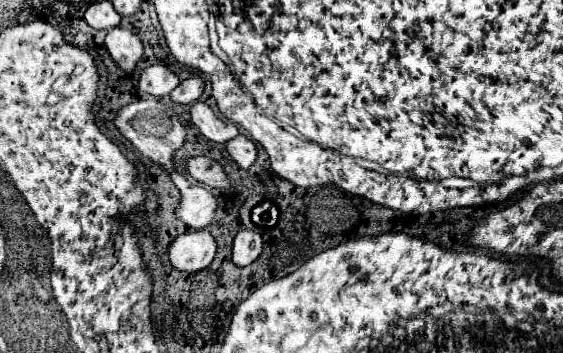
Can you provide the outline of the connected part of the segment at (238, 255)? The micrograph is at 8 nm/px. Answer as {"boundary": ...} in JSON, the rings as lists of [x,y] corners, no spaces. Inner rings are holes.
{"boundary":[[[242,230],[232,244],[232,262],[236,266],[252,264],[262,252],[262,236],[254,230]]]}

